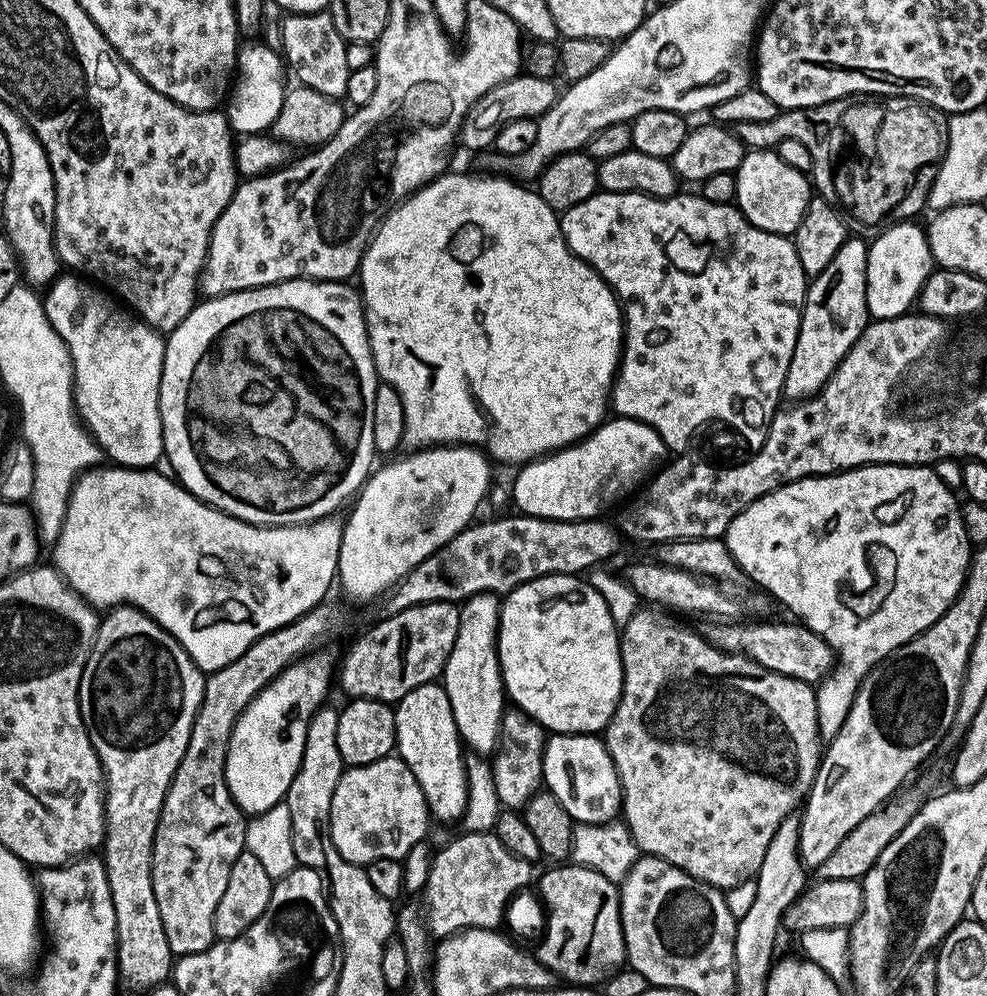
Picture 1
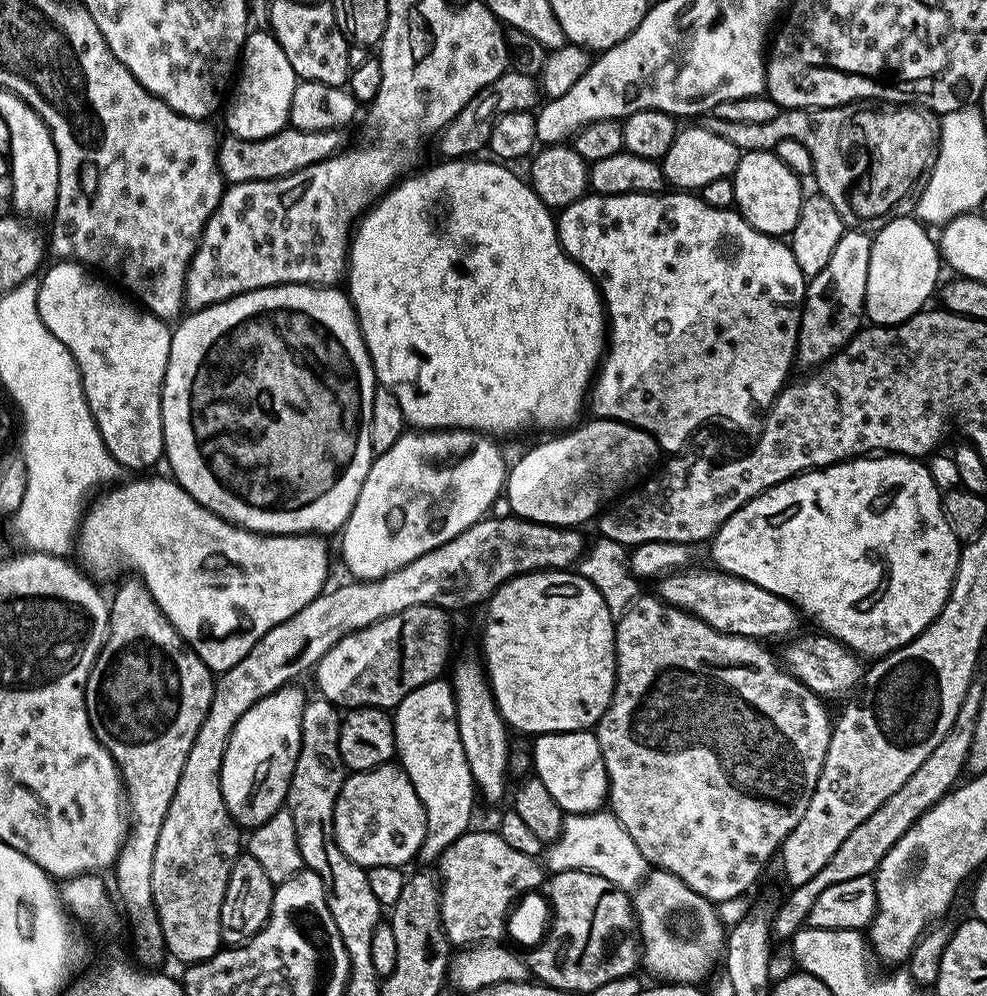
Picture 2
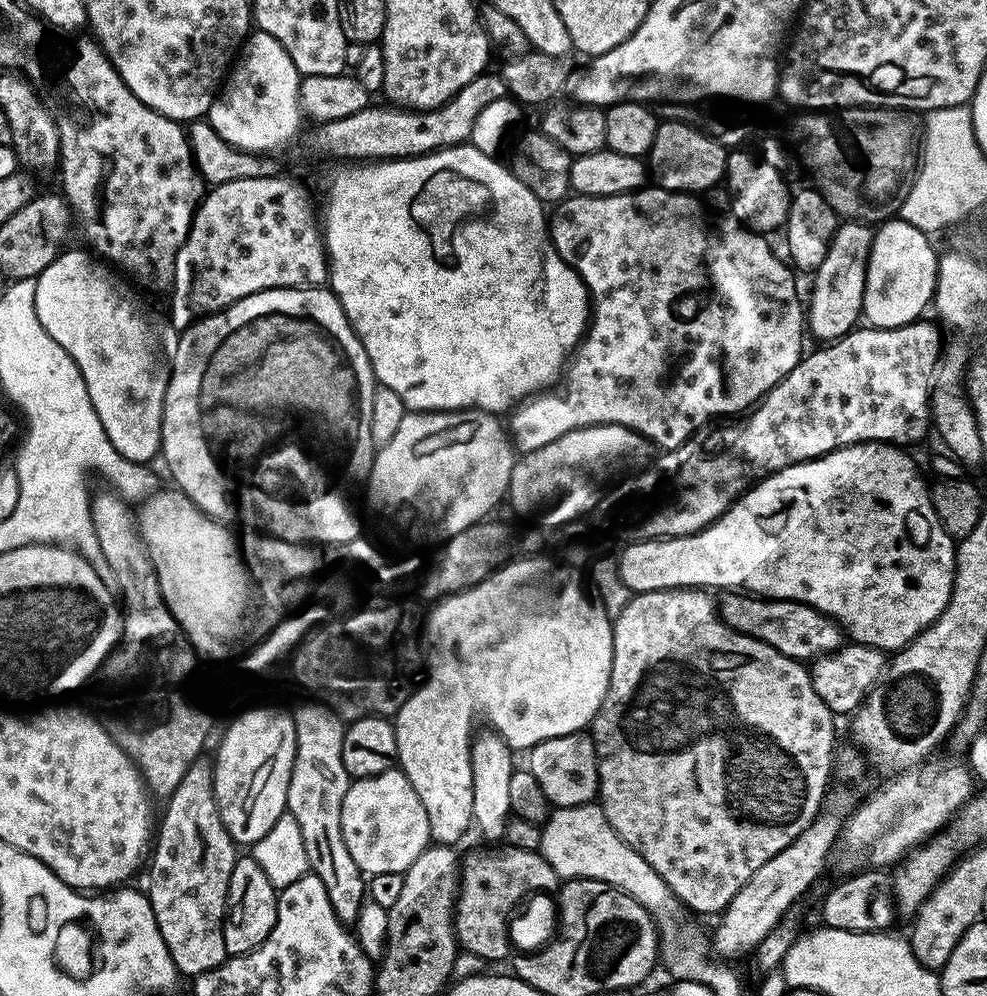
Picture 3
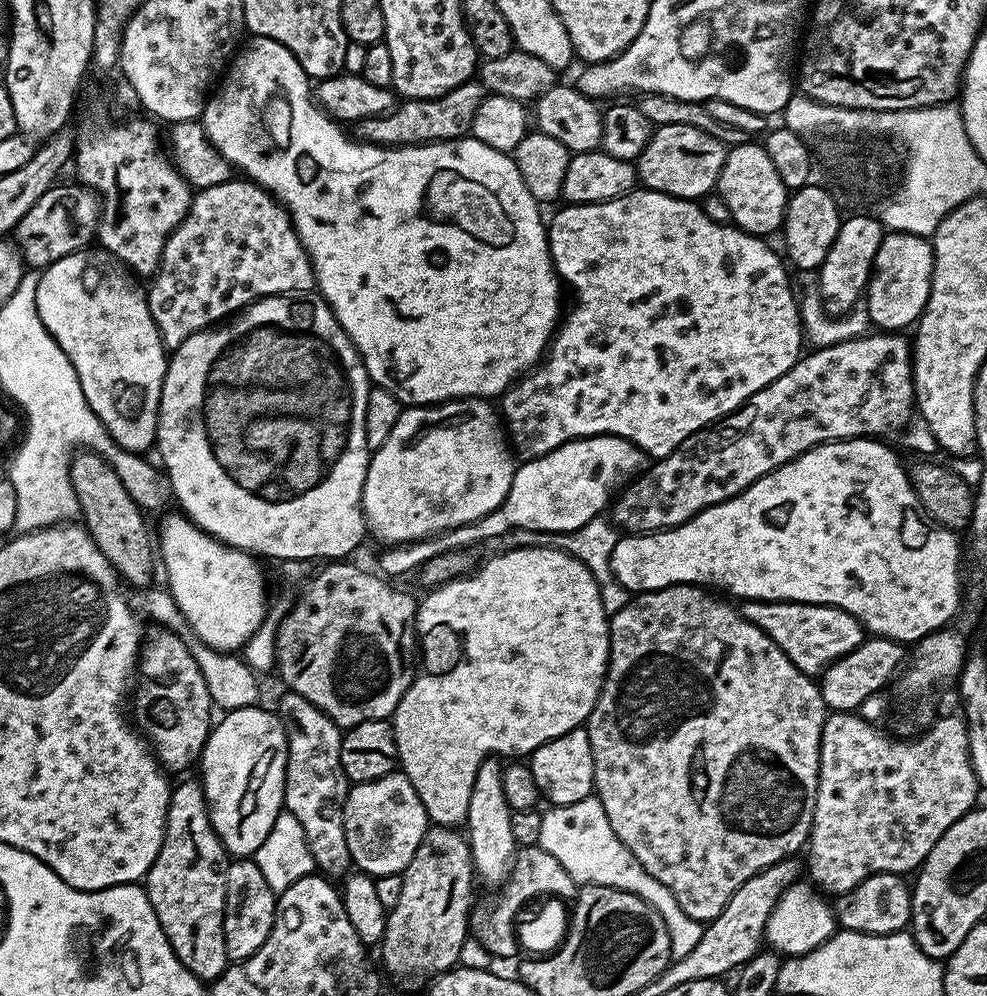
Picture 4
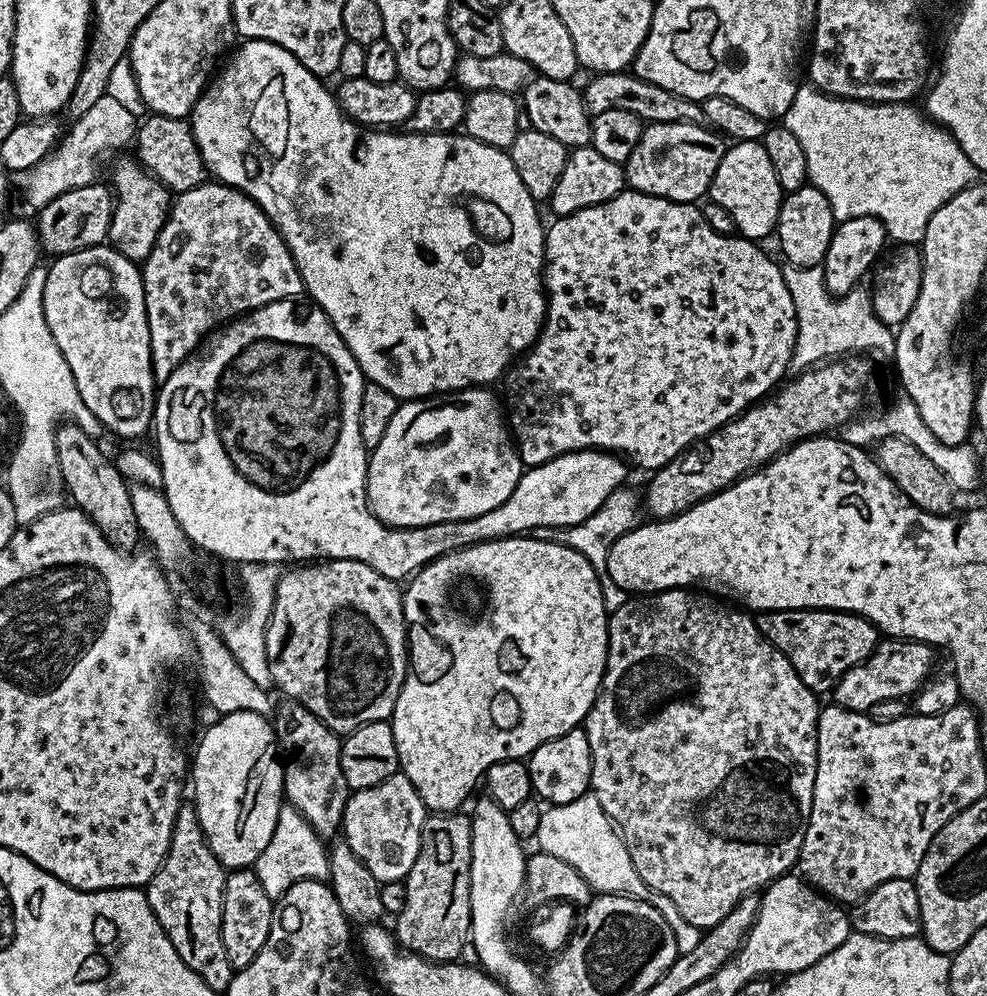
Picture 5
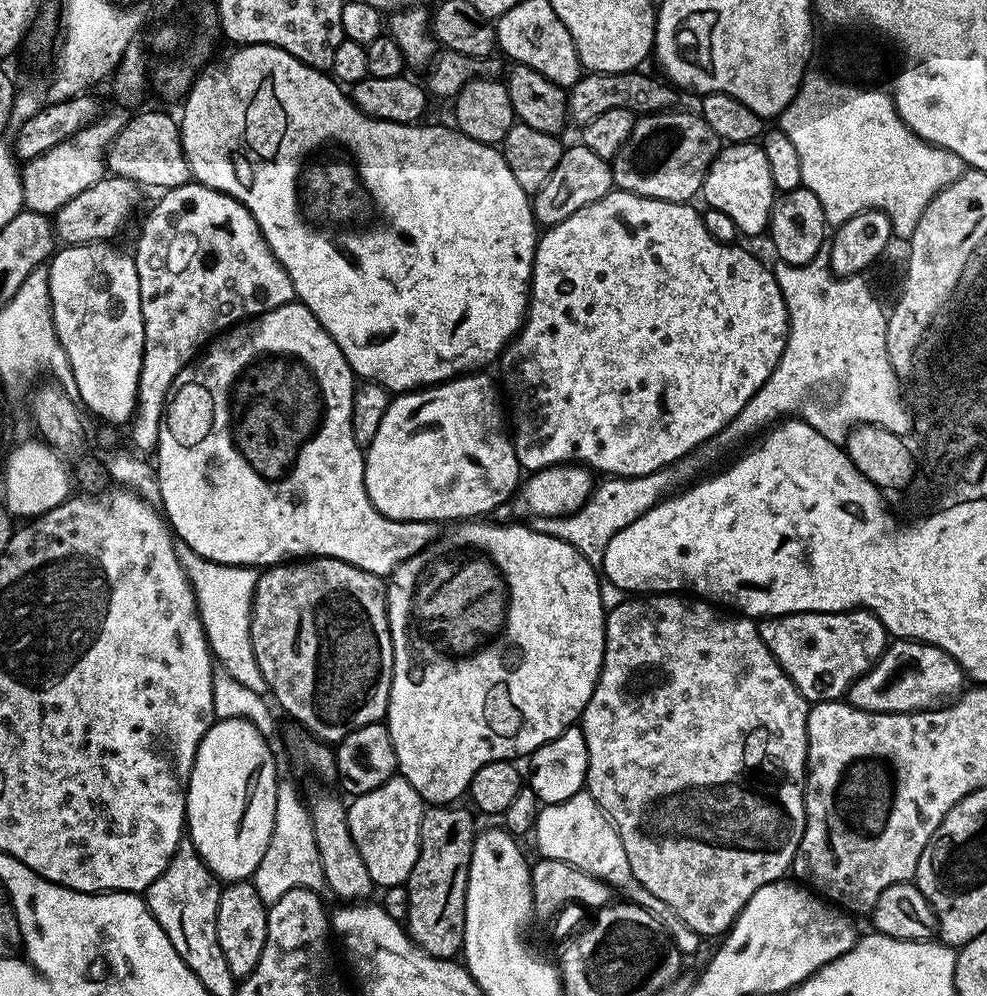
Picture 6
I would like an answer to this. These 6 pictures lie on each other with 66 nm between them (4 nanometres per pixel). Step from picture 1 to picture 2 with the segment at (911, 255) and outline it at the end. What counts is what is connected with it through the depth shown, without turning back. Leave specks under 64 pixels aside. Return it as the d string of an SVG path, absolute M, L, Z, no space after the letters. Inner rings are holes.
M912 216L894 218L886 226L882 226L872 236L872 249L870 250L870 270L866 274L866 298L864 299L864 316L873 325L902 324L910 319L915 312L921 311L928 299L933 299L938 285L941 283L940 268L942 259L937 241L928 232L920 220Z

